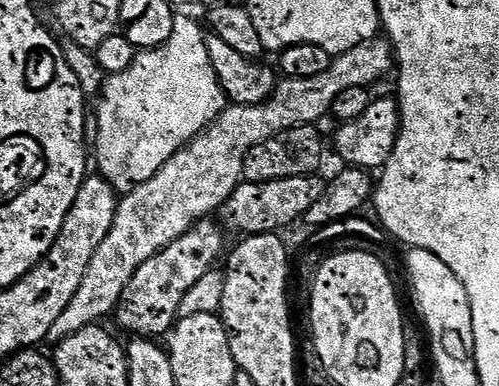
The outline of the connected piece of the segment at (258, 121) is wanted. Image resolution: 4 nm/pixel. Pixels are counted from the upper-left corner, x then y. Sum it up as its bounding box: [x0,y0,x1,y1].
[49,37,395,344]

